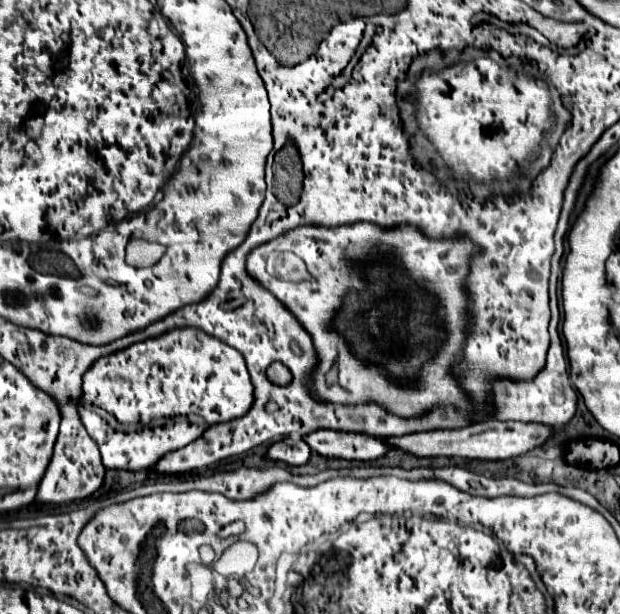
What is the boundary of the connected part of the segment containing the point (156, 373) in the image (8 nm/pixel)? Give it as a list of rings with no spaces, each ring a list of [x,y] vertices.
[[[193,327],[173,329],[163,333],[163,337],[147,339],[121,349],[119,353],[101,357],[95,361],[93,369],[85,373],[82,391],[84,394],[78,407],[79,416],[85,418],[87,433],[99,445],[105,469],[125,471],[151,469],[163,455],[199,439],[207,427],[247,415],[255,401],[245,359],[233,347]]]

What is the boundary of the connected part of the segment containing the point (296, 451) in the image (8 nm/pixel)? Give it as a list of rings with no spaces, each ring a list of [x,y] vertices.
[[[283,439],[269,447],[267,457],[273,461],[283,461],[287,465],[305,465],[311,457],[311,449],[303,439],[301,441]]]

